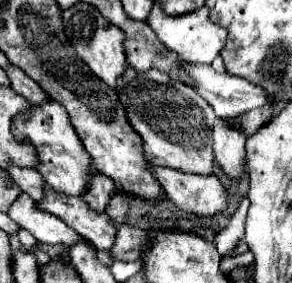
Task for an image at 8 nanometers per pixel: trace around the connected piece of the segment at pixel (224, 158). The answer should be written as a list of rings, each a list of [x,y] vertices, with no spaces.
[[[216,119],[212,139],[214,139],[216,161],[222,165],[226,175],[236,179],[242,173],[242,163],[246,157],[246,151],[244,151],[246,137],[240,131],[230,129],[222,119]]]

